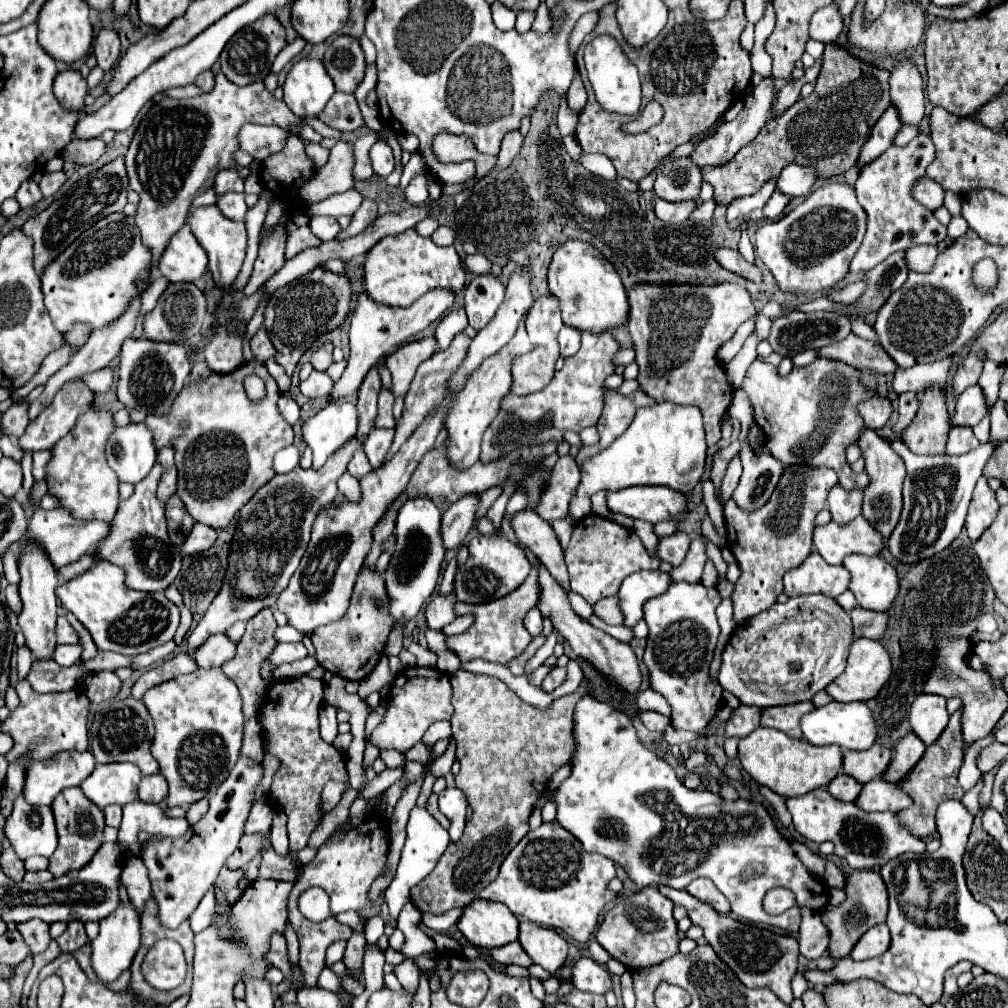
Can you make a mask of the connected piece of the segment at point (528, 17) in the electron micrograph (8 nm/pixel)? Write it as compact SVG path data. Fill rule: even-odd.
M520 12L516 16L515 29L520 33L525 33L531 29L536 12Z

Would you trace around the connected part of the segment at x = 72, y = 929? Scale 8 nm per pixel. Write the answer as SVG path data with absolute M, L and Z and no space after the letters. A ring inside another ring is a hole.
M71 920L67 930L57 938L61 952L73 952L79 946L83 946L87 942L87 934L85 934L85 926L79 920Z

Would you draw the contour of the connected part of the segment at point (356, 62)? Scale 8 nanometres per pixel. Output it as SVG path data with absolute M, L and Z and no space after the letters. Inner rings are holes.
M337 36L325 52L323 66L339 92L355 92L365 76L365 56L353 36Z

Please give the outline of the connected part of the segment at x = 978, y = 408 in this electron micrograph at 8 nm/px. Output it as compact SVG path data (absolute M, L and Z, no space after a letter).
M969 386L959 398L957 398L957 412L951 418L951 426L977 426L983 416L989 414L989 406L985 400L985 394L981 392L981 386Z

